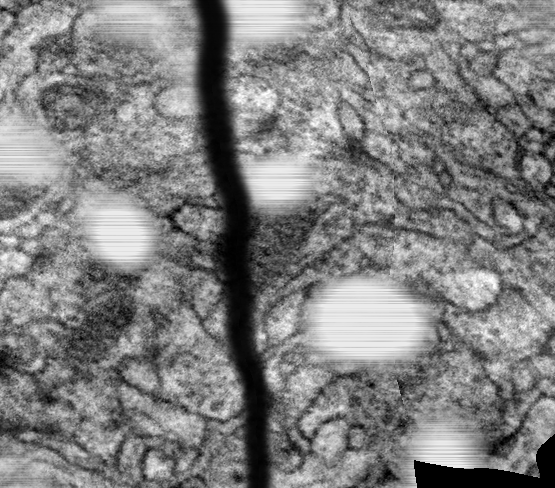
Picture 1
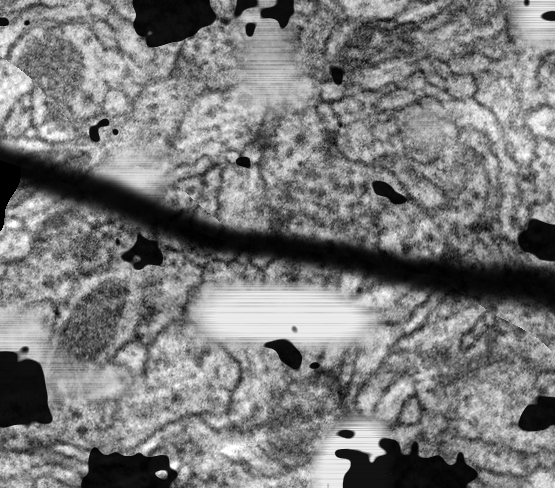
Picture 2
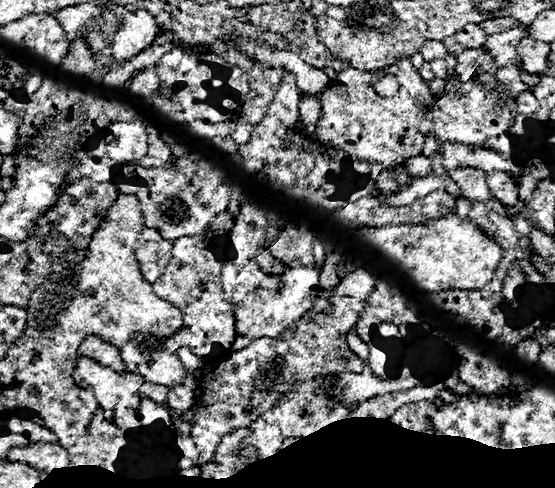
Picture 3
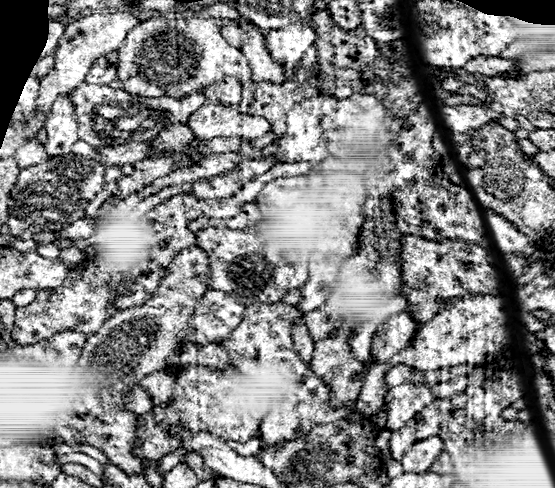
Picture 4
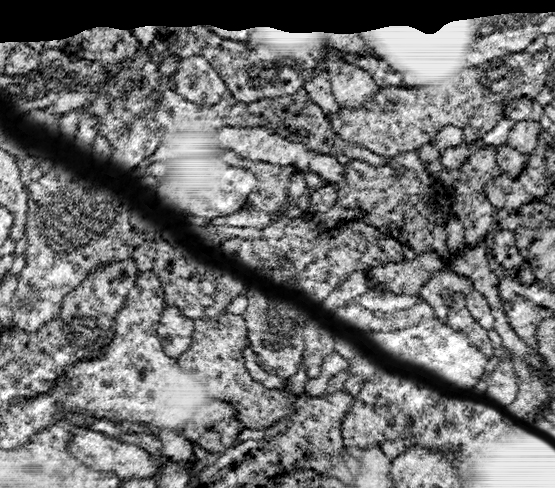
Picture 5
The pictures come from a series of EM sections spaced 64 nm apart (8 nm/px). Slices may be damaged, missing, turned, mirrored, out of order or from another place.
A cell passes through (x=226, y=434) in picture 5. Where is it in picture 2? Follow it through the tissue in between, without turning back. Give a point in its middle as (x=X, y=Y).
(x=182, y=372)

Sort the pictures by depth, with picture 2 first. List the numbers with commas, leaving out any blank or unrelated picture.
2, 4, 1, 3, 5

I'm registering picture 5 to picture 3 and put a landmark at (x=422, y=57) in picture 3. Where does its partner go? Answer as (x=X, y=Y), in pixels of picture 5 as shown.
(x=433, y=141)

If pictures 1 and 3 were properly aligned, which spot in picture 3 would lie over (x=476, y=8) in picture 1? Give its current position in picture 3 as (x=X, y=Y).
(x=434, y=4)

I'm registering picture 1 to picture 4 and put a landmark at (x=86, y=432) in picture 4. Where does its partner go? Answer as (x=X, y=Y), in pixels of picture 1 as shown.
(x=57, y=418)

